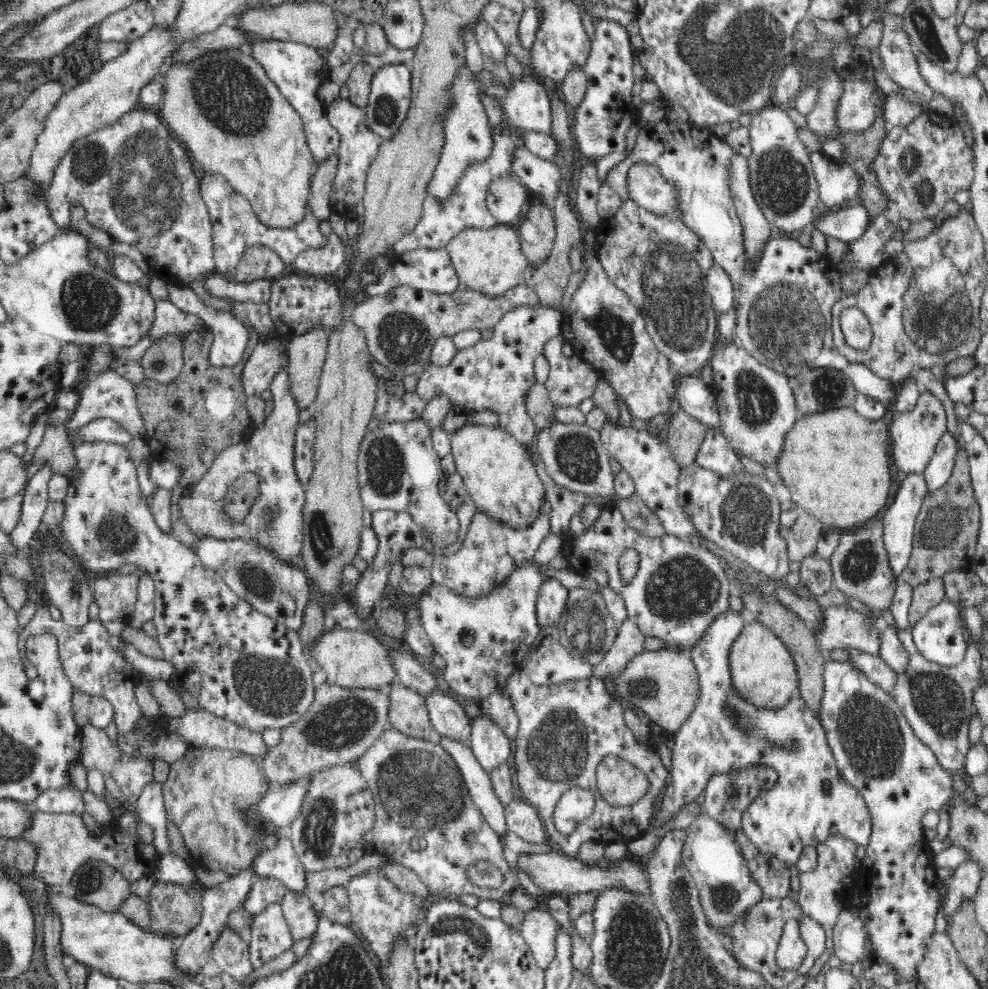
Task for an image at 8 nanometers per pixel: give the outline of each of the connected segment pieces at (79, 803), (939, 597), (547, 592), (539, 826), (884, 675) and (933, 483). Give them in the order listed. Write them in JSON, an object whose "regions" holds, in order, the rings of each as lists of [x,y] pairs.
{"regions":[[[[49,789],[34,800],[37,810],[42,812],[72,813],[82,816],[85,802],[78,789]]],[[[942,577],[930,579],[921,585],[913,587],[911,605],[908,612],[908,623],[914,626],[920,620],[929,608],[933,605],[940,604],[946,597],[944,593],[944,581]]],[[[547,577],[540,585],[536,601],[537,621],[541,627],[551,627],[563,615],[569,590],[556,577]]],[[[514,799],[505,806],[505,821],[507,830],[514,832],[526,842],[542,845],[547,842],[542,820],[536,809],[525,800]]],[[[846,648],[846,650],[849,650],[849,656],[853,661],[851,664],[862,673],[866,673],[866,676],[884,692],[890,694],[897,673],[889,667],[889,664],[886,664],[879,655],[868,654],[858,648]]],[[[944,432],[923,472],[929,492],[934,492],[946,484],[952,474],[956,455],[960,451],[962,448],[959,448],[957,440],[949,432]]]]}

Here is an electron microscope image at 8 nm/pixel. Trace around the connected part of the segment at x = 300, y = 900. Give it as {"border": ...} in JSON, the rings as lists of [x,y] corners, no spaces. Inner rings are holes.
{"border":[[[287,890],[280,905],[294,942],[316,932],[317,912],[304,891]]]}

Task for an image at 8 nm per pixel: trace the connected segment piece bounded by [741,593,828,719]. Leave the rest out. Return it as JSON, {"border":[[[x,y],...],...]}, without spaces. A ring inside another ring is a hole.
{"border":[[[752,593],[742,594],[741,599],[743,600],[745,613],[754,612],[758,616],[758,621],[767,626],[787,645],[787,649],[795,660],[797,676],[799,677],[798,696],[804,699],[805,704],[808,704],[808,707],[820,719],[821,698],[824,692],[823,672],[828,657],[819,649],[815,636],[812,632],[809,632],[806,624],[801,622],[800,617],[792,614],[792,611],[788,611],[786,607],[778,607],[780,604],[764,603],[764,599],[760,599],[760,595],[752,595]],[[772,610],[778,610],[778,616],[770,616]]]}

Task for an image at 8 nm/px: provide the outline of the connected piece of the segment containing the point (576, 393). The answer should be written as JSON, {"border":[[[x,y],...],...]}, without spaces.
{"border":[[[558,334],[543,346],[543,355],[549,363],[549,376],[545,388],[555,406],[572,406],[576,408],[582,401],[592,398],[594,390],[598,387],[600,375],[590,363],[581,359],[578,355],[573,354],[570,358],[566,358],[563,355],[563,345],[565,343],[566,340],[562,334]]]}

